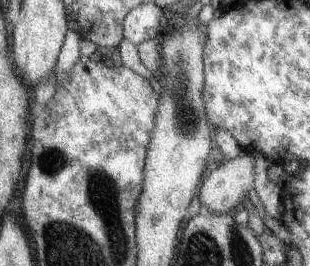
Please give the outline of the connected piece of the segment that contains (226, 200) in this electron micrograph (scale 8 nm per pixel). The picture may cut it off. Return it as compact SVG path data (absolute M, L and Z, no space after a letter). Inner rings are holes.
M255 153L240 154L206 174L198 193L199 209L226 213L242 204L254 185Z

